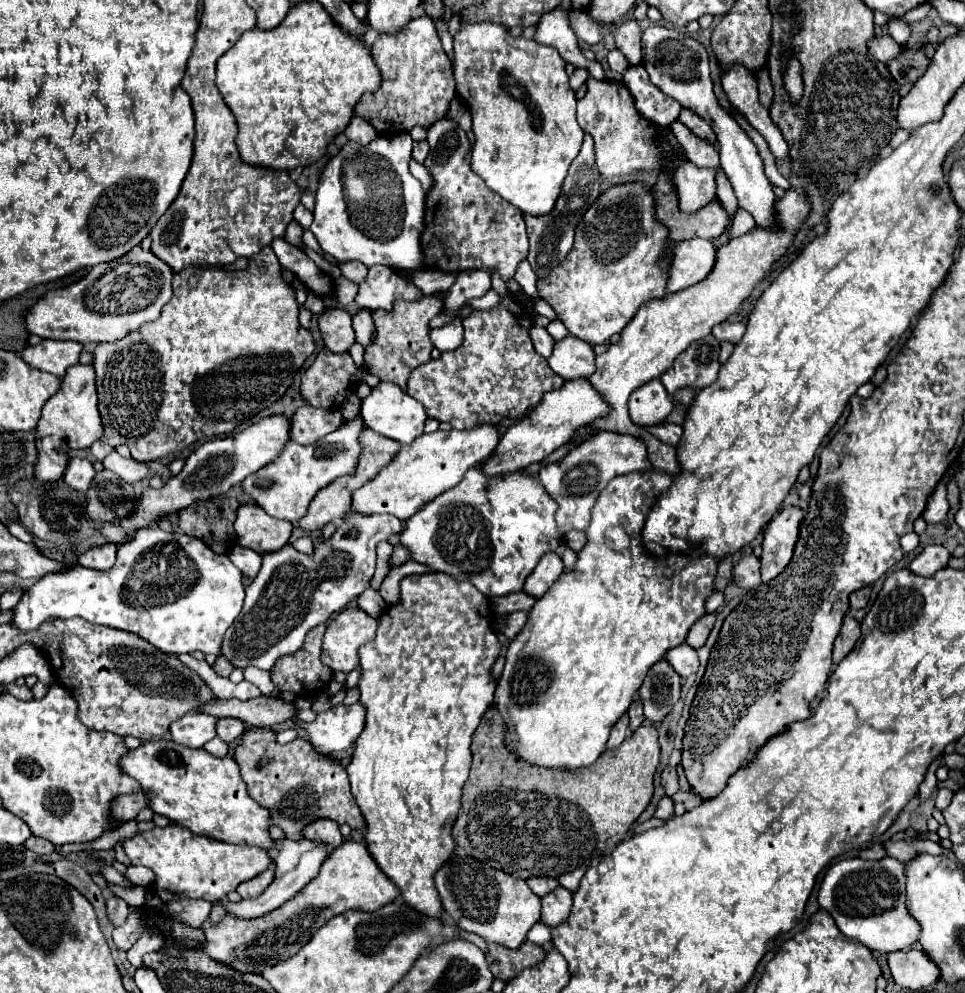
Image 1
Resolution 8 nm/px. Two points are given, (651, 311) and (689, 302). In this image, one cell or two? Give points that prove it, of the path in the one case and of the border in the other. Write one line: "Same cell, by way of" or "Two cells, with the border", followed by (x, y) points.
Same cell, by way of (670, 309)

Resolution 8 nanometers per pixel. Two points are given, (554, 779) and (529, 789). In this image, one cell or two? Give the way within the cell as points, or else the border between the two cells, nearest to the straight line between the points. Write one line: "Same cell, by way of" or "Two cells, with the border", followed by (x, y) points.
Same cell, by way of (539, 782)

